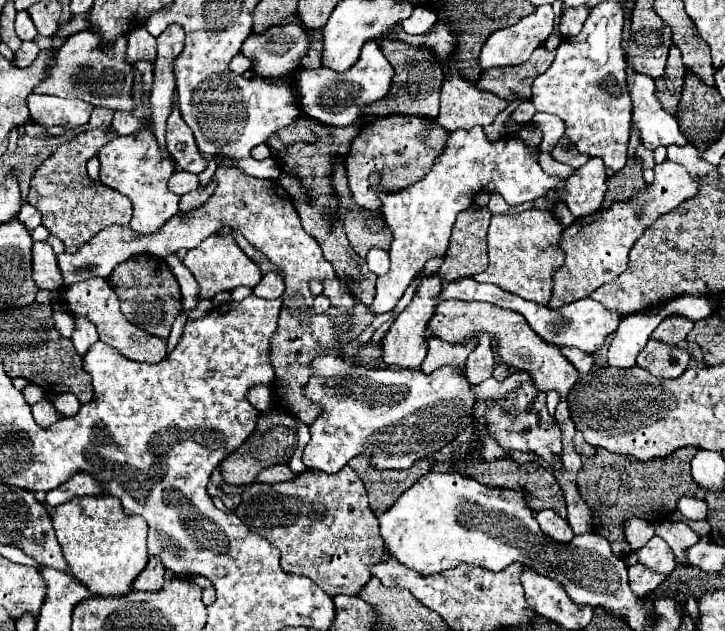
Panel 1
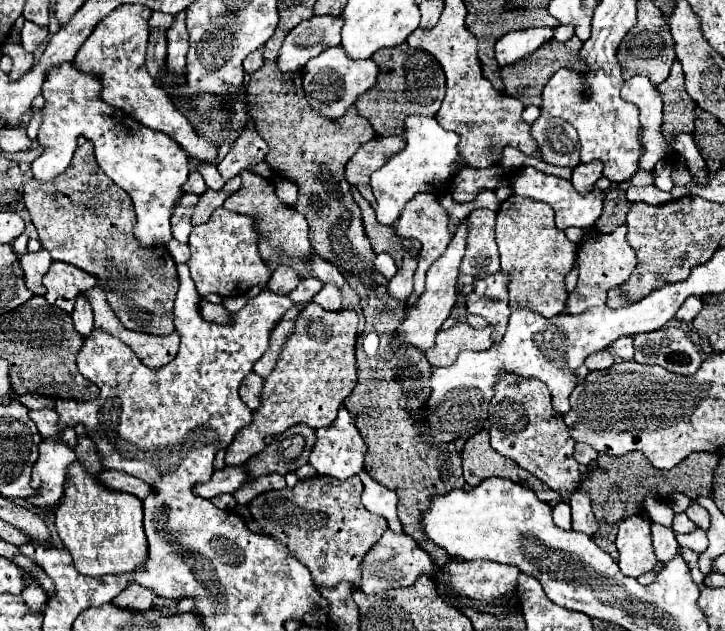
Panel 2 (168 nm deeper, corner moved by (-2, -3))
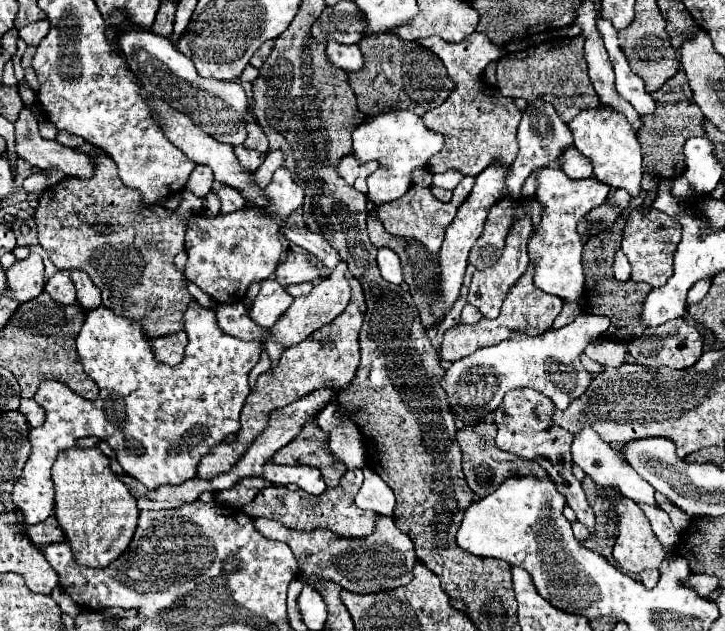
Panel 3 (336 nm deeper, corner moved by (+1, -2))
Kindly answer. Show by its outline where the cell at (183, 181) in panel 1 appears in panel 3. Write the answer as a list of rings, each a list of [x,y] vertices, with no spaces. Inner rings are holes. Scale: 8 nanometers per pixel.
[[[197,165],[195,171],[189,177],[187,189],[191,189],[197,197],[205,197],[211,191],[213,181],[215,181],[213,179],[213,171],[209,167],[205,167],[205,165]]]

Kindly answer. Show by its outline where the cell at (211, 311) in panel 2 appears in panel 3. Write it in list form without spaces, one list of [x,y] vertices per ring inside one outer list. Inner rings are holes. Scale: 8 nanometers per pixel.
[[[243,303],[217,305],[215,311],[219,327],[231,337],[239,337],[243,341],[265,341],[267,337],[271,337],[271,329],[259,327],[255,321],[251,321],[249,311]]]

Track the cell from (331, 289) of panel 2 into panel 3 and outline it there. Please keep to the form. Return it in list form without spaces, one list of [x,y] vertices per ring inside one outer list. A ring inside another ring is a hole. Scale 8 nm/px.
[[[339,263],[333,271],[331,277],[327,279],[321,279],[313,285],[313,291],[305,297],[297,297],[293,301],[293,305],[279,317],[279,321],[275,323],[275,327],[271,327],[271,337],[265,339],[265,347],[267,347],[267,353],[271,357],[271,365],[277,363],[277,357],[281,357],[281,353],[291,347],[291,345],[297,345],[301,341],[305,341],[311,333],[315,333],[317,329],[321,329],[321,325],[327,325],[329,321],[333,321],[335,317],[339,317],[345,307],[349,305],[349,299],[351,299],[351,287],[349,287],[349,281],[345,279],[345,269],[347,265],[345,263]]]

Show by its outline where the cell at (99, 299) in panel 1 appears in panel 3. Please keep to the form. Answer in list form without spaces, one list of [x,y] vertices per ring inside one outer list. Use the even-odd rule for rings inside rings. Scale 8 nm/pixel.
[[[179,331],[173,335],[165,335],[165,337],[157,337],[151,339],[153,351],[155,351],[155,359],[167,365],[177,365],[183,359],[185,353],[185,345],[187,345],[187,333]]]

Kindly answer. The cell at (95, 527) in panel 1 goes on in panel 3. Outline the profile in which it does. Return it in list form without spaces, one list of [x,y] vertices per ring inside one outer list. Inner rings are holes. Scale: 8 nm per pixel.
[[[69,447],[53,463],[55,517],[65,531],[75,557],[87,567],[107,567],[133,539],[139,509],[125,483],[111,471],[111,461],[99,447]]]

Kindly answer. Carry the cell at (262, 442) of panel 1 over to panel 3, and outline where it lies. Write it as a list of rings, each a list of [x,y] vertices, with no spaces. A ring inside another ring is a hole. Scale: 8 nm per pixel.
[[[309,421],[301,435],[289,445],[273,455],[277,465],[311,465],[317,467],[327,483],[327,487],[337,487],[341,475],[345,475],[345,465],[333,457],[329,449],[329,435],[319,427],[317,421]]]

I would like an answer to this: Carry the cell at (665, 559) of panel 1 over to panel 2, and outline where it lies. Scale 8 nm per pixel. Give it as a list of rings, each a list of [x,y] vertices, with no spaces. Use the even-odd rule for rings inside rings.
[[[652,524],[652,540],[654,540],[654,554],[660,564],[670,562],[678,554],[678,542],[674,538],[674,530]]]

